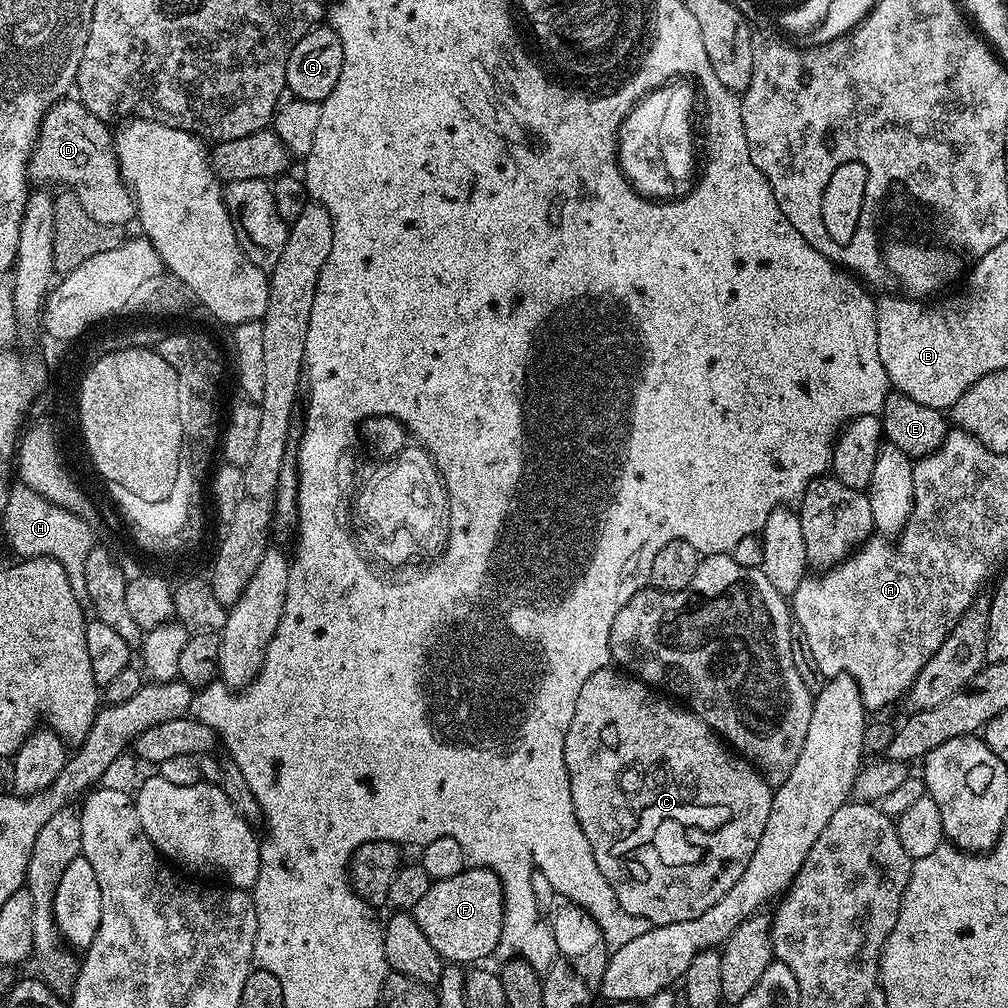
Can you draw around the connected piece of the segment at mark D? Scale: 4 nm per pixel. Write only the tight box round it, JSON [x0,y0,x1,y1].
[28,98,136,226]

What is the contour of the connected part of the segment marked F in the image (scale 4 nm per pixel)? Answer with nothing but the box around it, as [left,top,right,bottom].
[410,867,504,966]

